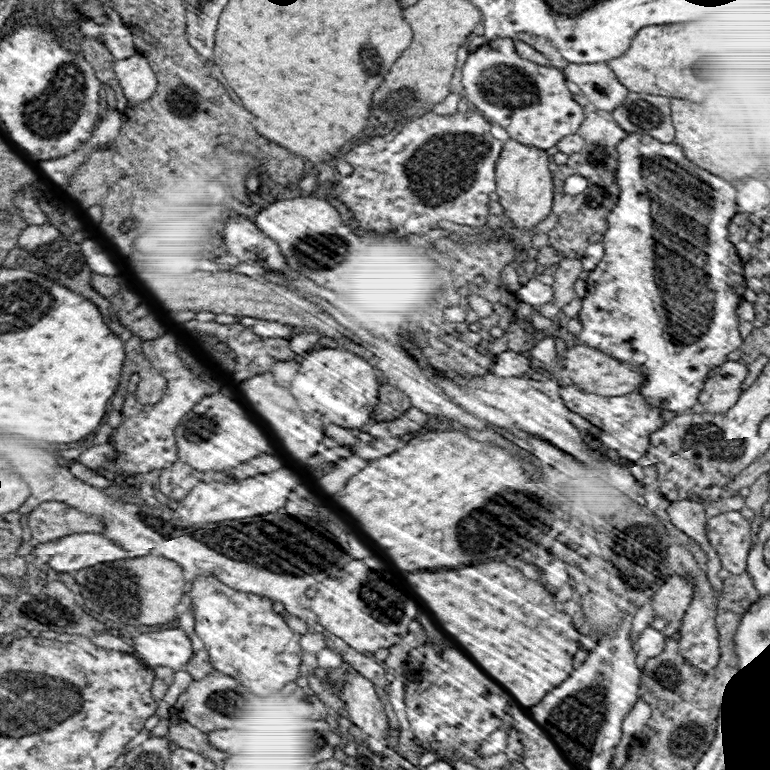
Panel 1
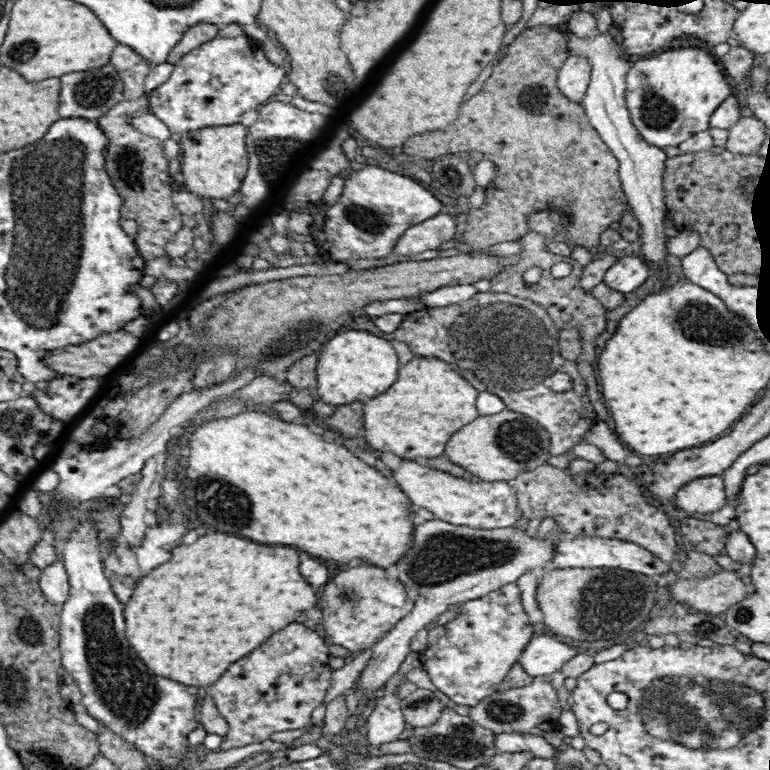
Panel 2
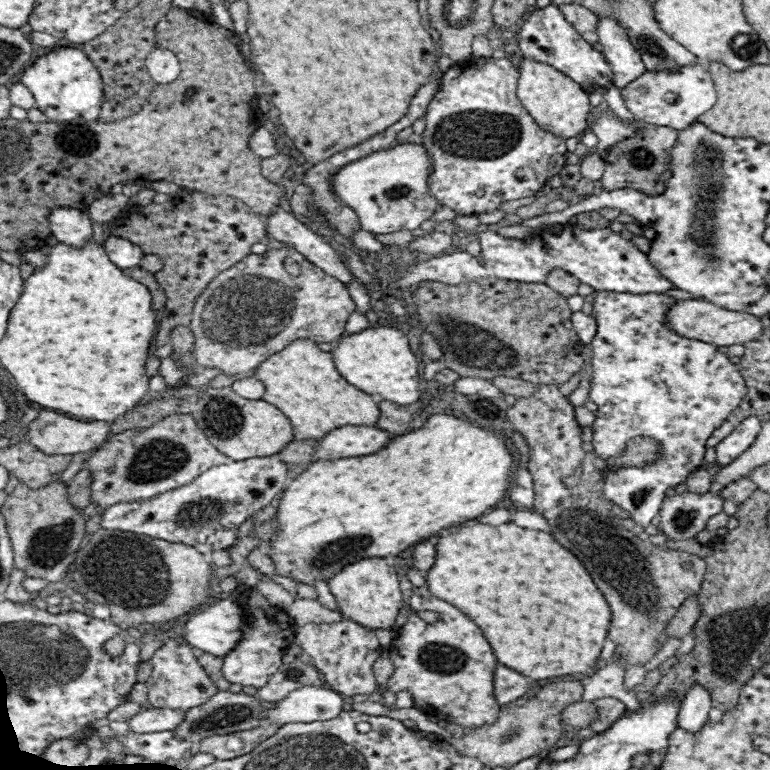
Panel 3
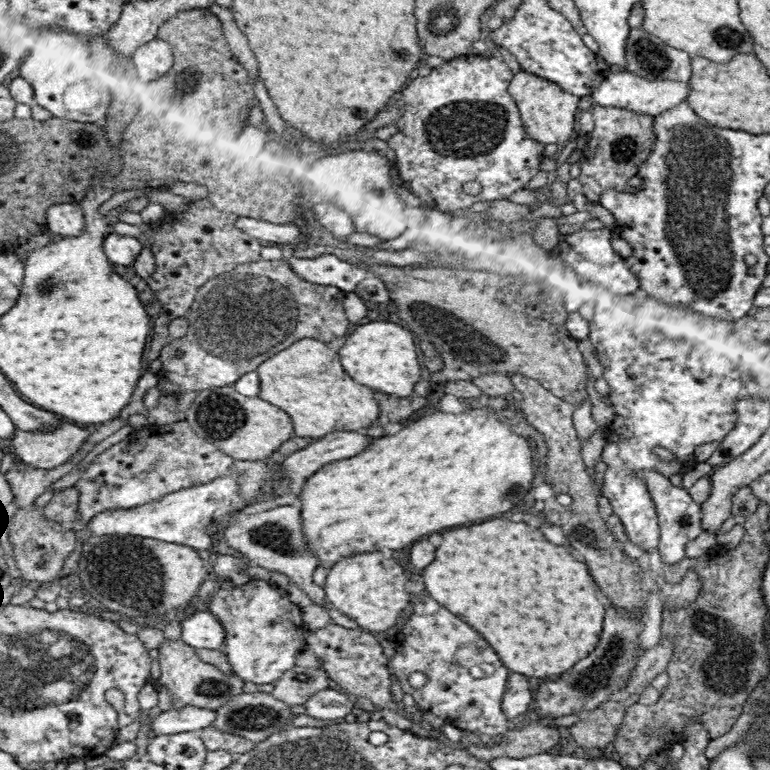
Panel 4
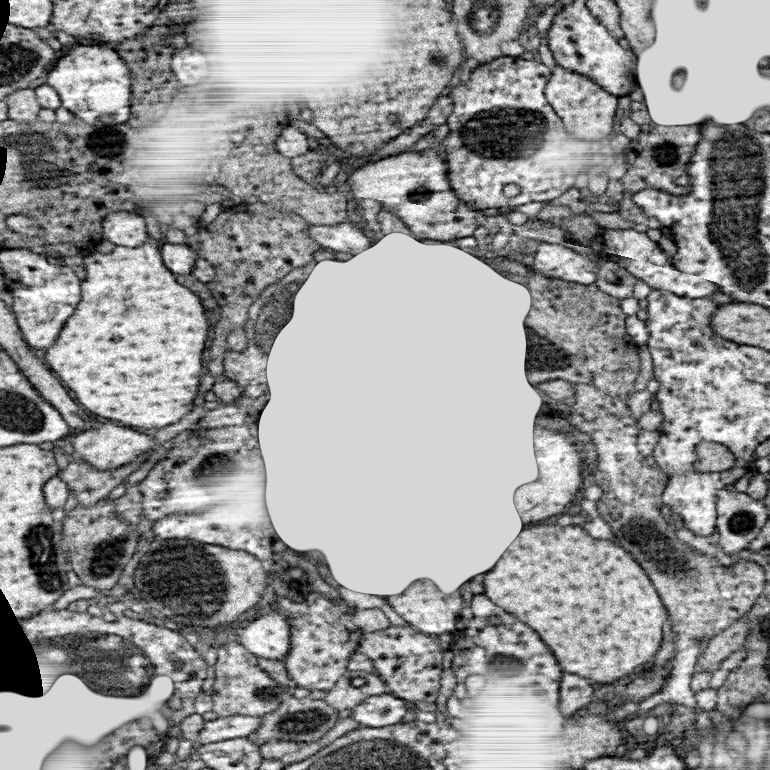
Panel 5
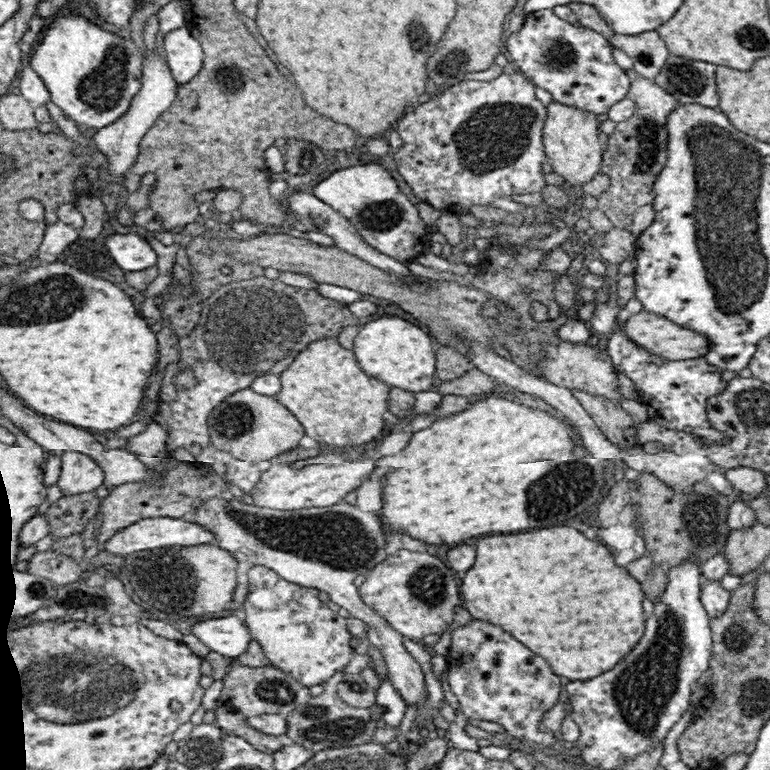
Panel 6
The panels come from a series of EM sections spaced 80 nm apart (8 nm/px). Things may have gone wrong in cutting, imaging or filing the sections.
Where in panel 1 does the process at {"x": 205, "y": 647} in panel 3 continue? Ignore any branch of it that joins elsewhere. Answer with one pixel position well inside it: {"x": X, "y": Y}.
{"x": 173, "y": 649}

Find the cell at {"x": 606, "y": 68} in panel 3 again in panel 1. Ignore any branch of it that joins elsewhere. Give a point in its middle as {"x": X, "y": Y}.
{"x": 530, "y": 102}

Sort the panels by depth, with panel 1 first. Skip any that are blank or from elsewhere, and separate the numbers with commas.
1, 6, 2, 4, 5, 3

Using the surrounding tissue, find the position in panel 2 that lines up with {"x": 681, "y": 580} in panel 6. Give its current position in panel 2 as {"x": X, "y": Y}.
{"x": 91, "y": 579}

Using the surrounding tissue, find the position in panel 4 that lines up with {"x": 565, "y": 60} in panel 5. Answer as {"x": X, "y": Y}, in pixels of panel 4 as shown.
{"x": 529, "y": 57}

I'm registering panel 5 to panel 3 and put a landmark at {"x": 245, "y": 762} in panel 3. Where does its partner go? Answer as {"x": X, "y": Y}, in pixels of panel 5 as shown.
{"x": 309, "y": 769}

